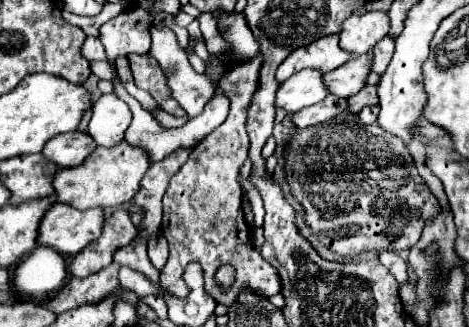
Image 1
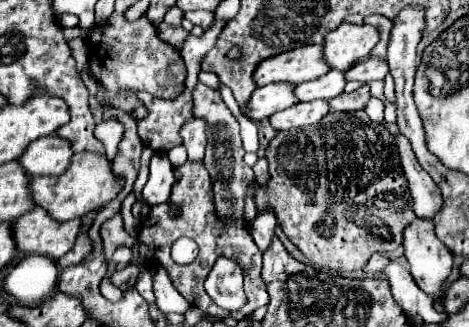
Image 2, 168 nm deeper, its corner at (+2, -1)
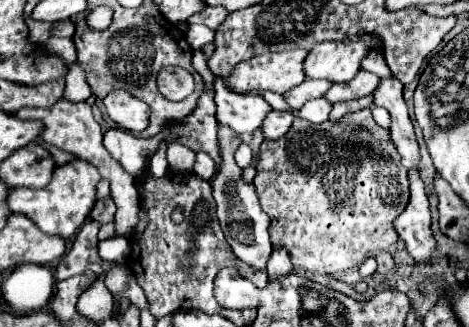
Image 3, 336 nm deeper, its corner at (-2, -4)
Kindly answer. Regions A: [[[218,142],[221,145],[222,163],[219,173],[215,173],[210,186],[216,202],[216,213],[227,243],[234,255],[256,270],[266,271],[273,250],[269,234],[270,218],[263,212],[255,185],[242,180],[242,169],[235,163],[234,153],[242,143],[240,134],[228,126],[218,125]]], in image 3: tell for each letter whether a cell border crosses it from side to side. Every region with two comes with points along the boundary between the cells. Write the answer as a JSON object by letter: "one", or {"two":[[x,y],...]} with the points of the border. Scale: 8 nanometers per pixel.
{"A":"one"}

